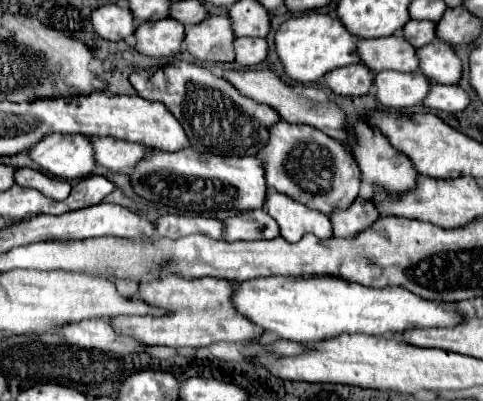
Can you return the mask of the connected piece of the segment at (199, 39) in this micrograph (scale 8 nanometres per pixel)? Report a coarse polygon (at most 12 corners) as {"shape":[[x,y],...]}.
{"shape":[[228,17],[186,29],[184,47],[198,61],[234,61]]}

